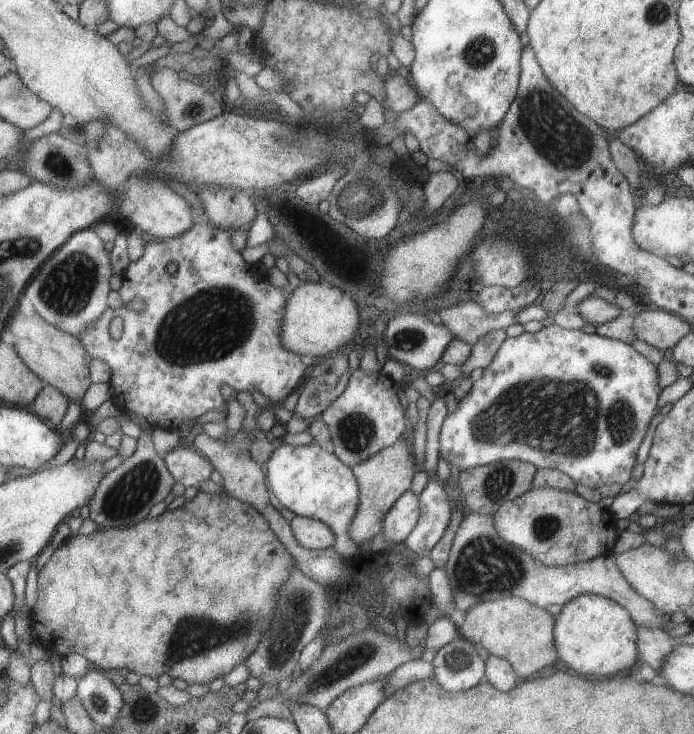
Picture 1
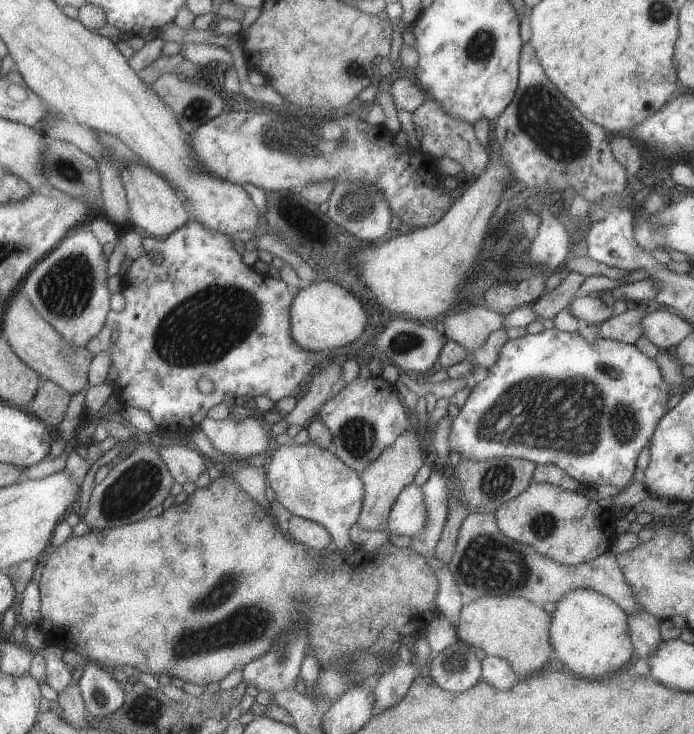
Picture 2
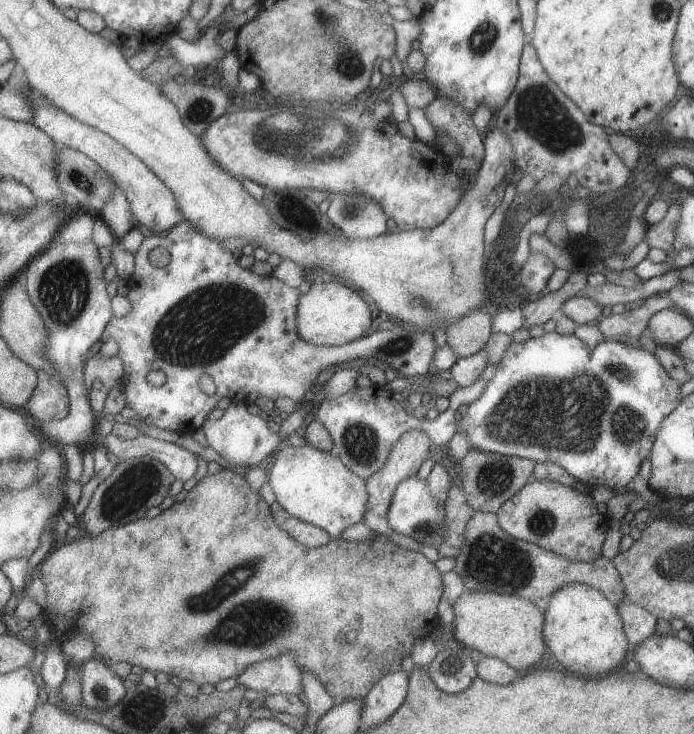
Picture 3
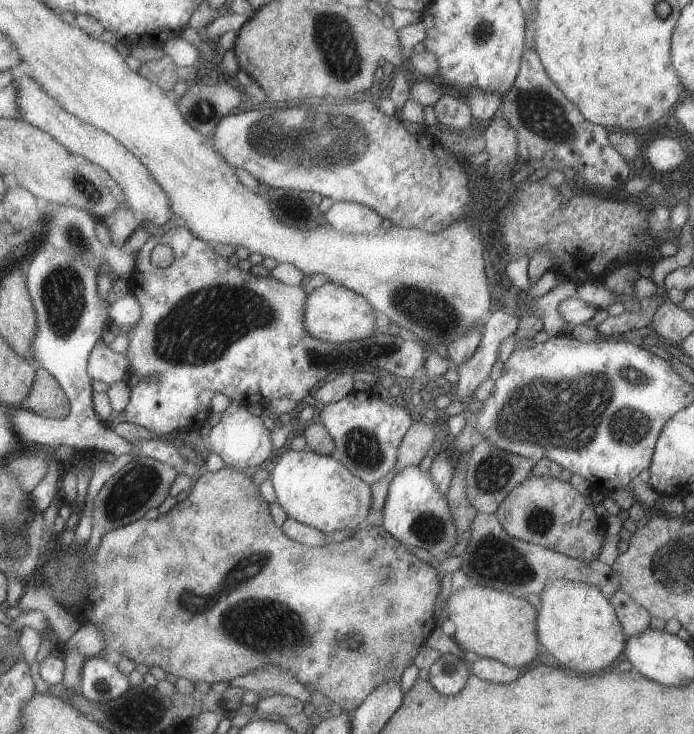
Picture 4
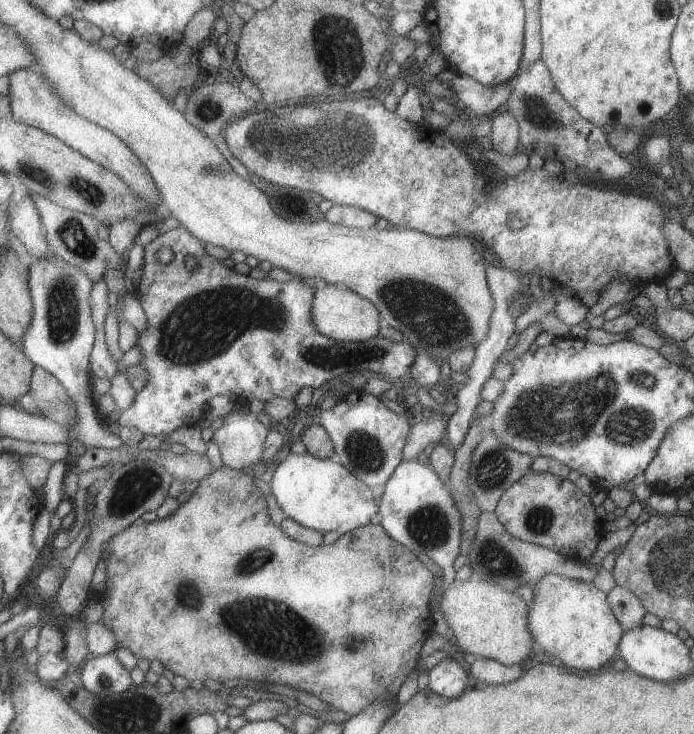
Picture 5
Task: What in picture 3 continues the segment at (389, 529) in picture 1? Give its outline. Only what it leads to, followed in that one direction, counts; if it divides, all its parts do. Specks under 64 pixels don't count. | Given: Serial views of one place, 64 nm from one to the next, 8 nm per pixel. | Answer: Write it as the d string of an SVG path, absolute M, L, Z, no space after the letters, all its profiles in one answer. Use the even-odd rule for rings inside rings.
M412 474L402 478L395 486L386 512L386 521L389 528L401 536L409 536L415 542L426 543L436 549L445 538L445 511L444 504L433 498L428 489L426 479Z

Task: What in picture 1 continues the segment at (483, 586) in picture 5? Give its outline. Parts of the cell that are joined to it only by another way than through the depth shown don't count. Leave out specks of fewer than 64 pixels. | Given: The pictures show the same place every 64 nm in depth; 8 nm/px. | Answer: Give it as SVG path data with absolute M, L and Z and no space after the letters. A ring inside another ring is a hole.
M505 597L477 602L457 618L457 634L465 640L483 647L490 655L504 658L513 667L519 680L549 666L557 660L553 644L554 618L546 609L519 597Z

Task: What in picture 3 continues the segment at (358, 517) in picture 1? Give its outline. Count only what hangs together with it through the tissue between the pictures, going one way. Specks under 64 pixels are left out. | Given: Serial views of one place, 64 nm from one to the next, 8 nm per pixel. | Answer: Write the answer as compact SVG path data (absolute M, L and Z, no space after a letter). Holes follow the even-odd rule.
M419 429L405 431L393 445L384 465L375 474L372 474L369 478L364 480L368 499L367 504L365 505L365 514L361 522L363 522L369 530L373 530L374 533L387 534L389 538L395 540L395 544L403 544L401 540L407 540L407 538L393 536L393 531L389 528L386 521L386 512L392 497L394 486L402 478L417 474L419 465L427 459L427 450L429 450L430 444L432 444L432 442L424 431Z

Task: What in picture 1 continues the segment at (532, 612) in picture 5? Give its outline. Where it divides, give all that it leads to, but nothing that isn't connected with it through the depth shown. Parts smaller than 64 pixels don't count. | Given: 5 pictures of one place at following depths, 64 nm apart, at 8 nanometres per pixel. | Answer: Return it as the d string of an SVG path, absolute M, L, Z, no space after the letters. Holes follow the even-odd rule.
M583 593L567 601L561 606L552 631L558 660L583 676L623 674L638 656L634 622L622 606L602 596Z

